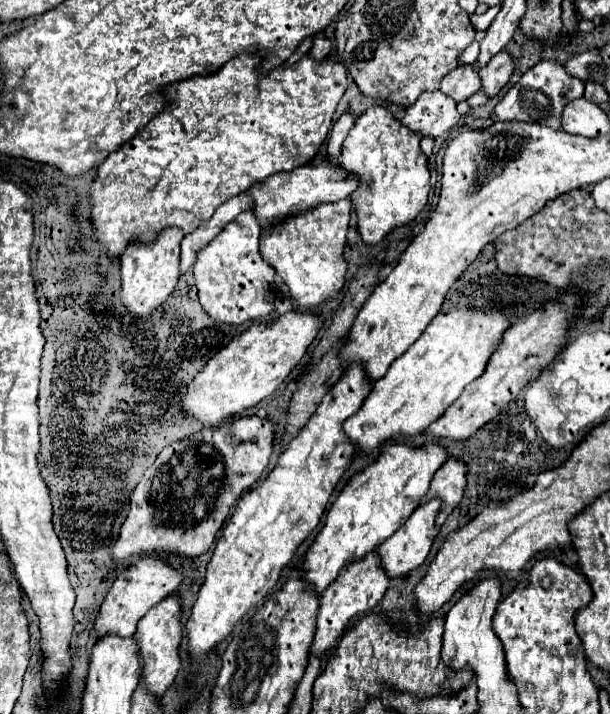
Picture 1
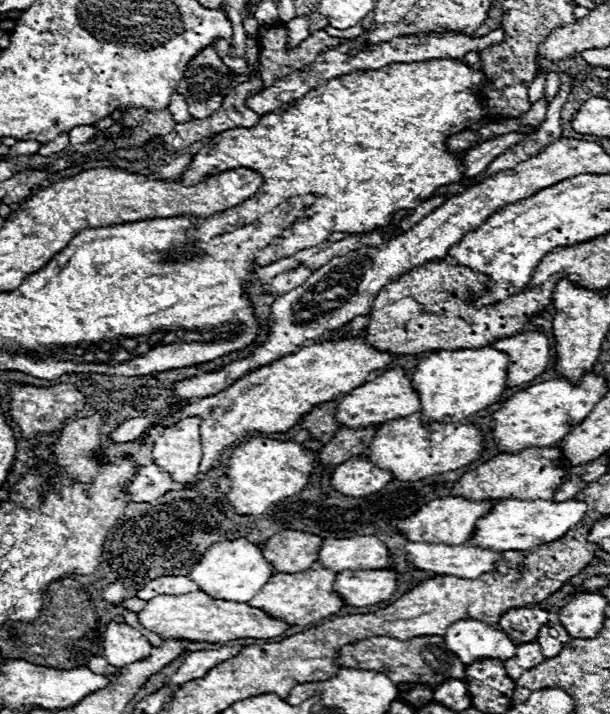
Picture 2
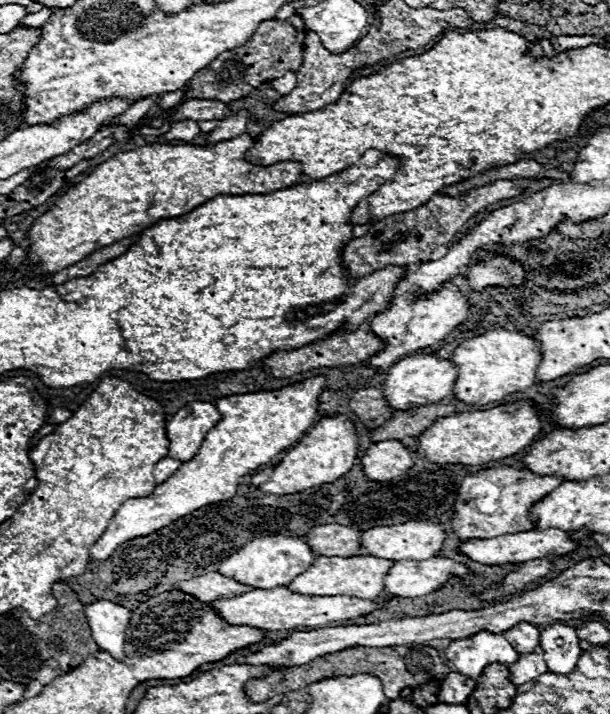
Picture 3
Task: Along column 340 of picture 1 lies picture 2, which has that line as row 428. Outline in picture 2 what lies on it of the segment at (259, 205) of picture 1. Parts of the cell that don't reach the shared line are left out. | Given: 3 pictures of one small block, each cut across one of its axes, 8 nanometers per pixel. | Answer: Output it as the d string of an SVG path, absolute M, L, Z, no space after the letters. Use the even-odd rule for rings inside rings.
M190 416L166 428L156 438L152 456L158 468L164 468L178 484L194 482L200 474L202 460L200 418Z

